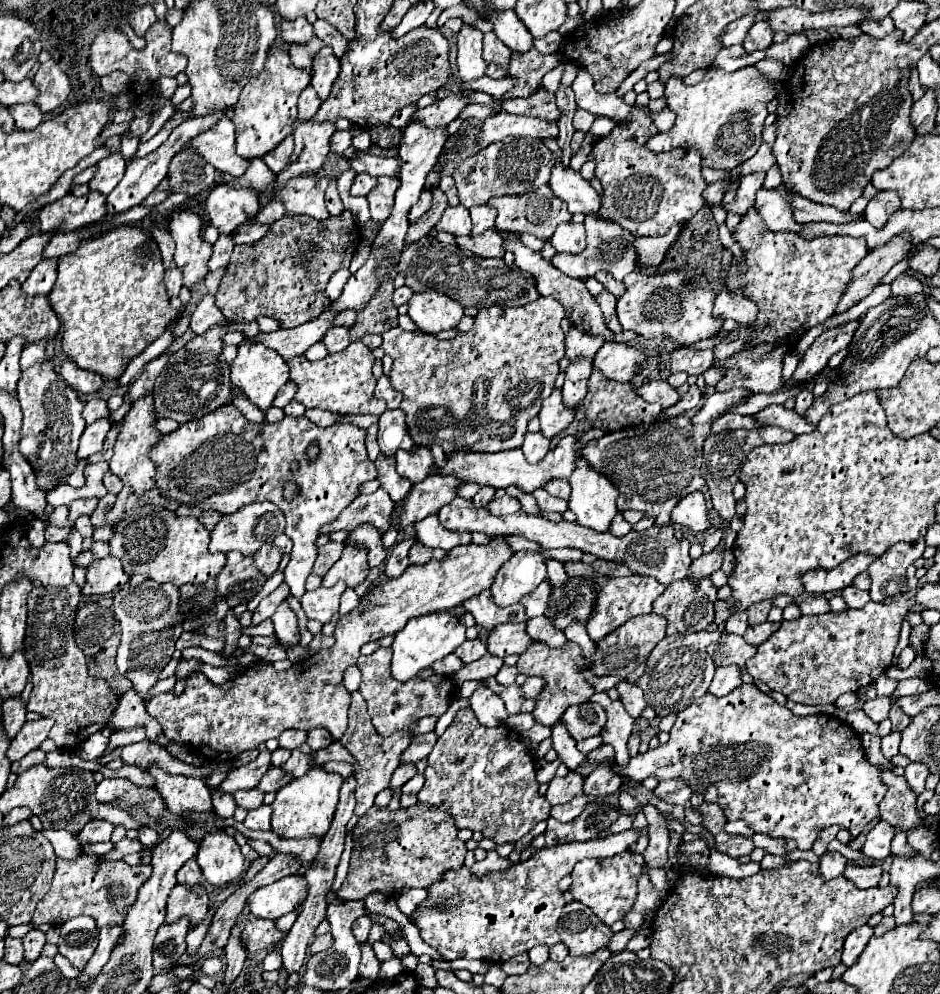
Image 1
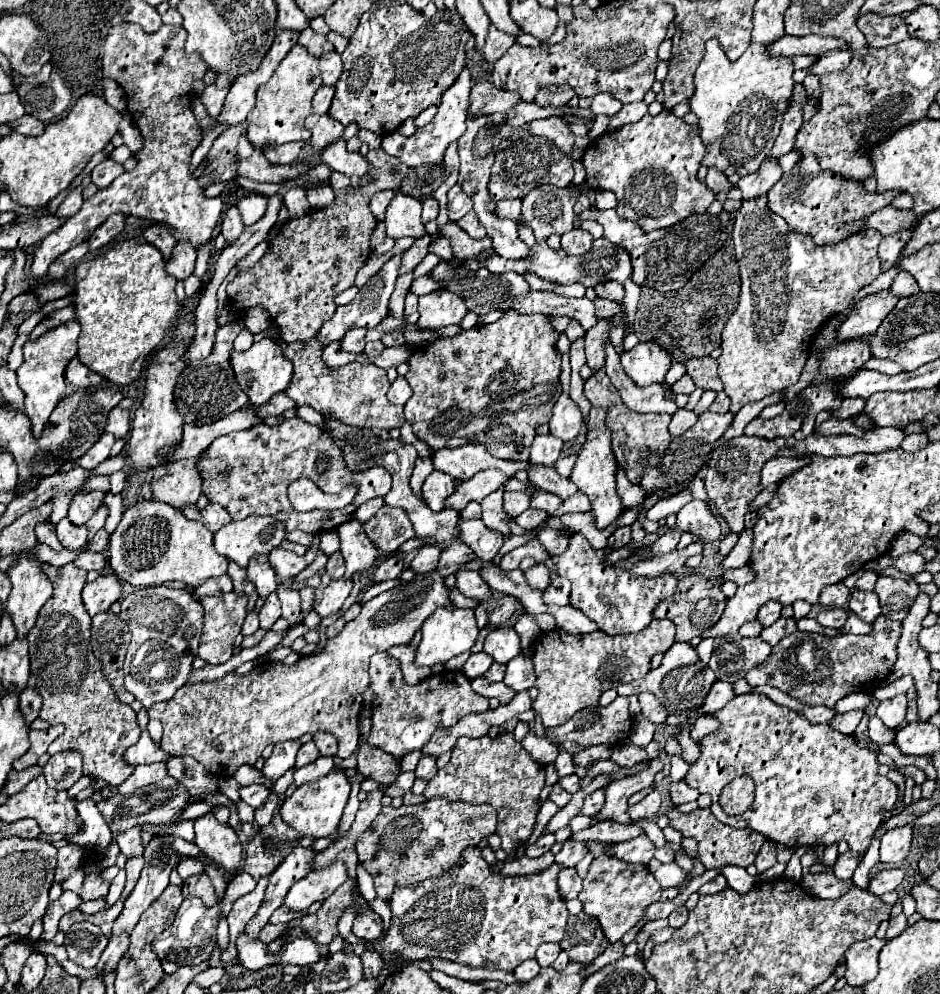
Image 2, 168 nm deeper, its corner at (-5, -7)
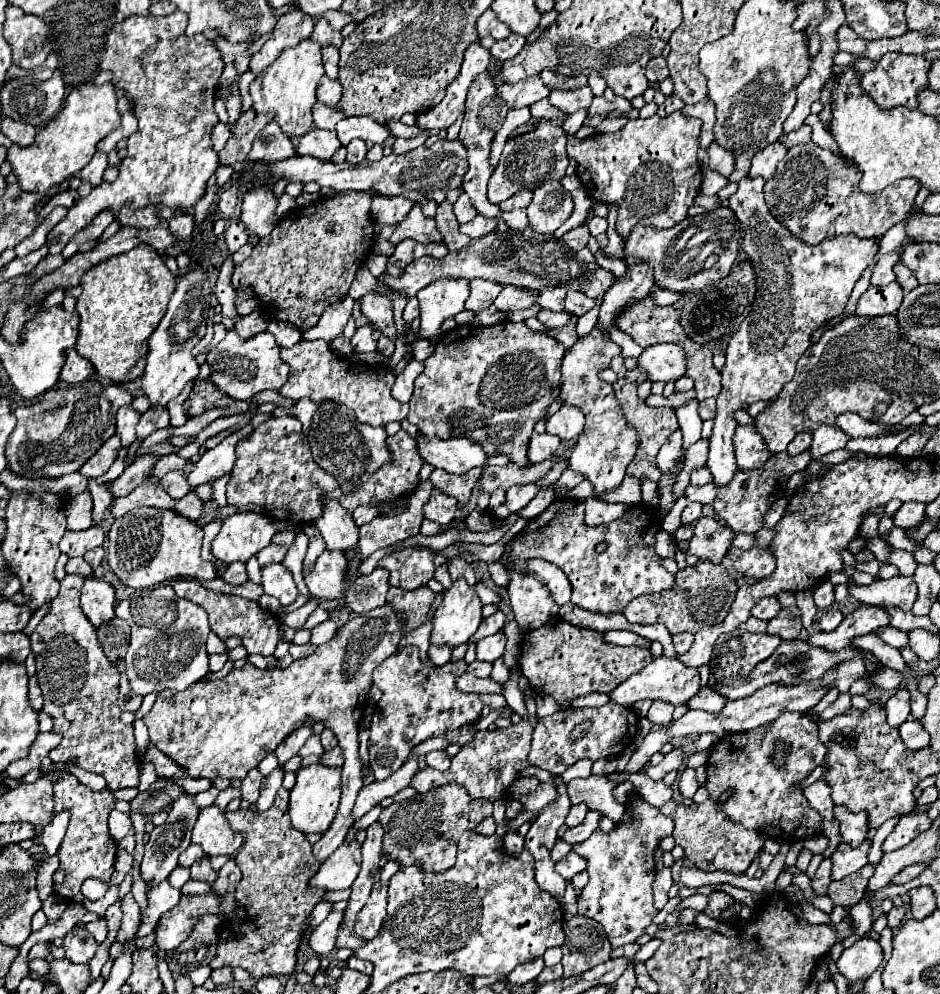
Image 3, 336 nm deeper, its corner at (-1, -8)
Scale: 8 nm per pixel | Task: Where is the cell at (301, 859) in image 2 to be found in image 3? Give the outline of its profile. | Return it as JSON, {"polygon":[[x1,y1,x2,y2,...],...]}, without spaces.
{"polygon":[[385,603,349,619,329,643,319,645,313,655,297,659,285,669,257,669,245,663,243,669,231,669,223,679,199,681,179,693,163,691,143,717,151,743,185,767,189,777,245,779,247,771,257,767,267,753,273,753,291,731,307,721,323,721,335,733,345,757,341,767,343,795,337,817,329,831,313,845,315,859,325,861,343,843,347,829,353,825,351,809,363,787,357,733,371,689,371,673,383,659,397,651,405,635,403,629,405,619,399,617,391,603]]}

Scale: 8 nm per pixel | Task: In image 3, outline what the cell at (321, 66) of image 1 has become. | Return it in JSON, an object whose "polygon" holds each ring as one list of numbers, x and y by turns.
{"polygon":[[323,47,323,67,325,75,329,79,337,79,337,61,339,61,339,49,337,47]]}

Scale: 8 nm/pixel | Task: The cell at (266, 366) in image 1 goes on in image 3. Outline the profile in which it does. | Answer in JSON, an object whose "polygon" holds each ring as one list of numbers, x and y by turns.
{"polygon":[[229,331,225,339,207,353,207,361,211,363,211,379,215,385,229,397,241,401,249,401,265,389,279,391,289,377,289,367,279,357,275,337,269,333,257,333,251,339,241,339,235,331]]}

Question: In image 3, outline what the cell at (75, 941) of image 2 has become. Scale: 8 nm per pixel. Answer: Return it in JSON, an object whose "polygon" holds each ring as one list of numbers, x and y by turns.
{"polygon":[[75,927,63,937,63,949,65,949,65,955,67,955,69,961,83,965,83,963,89,963,95,957,97,943,87,929]]}

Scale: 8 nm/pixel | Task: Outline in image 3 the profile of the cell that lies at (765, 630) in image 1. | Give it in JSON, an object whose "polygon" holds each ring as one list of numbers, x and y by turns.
{"polygon":[[793,605,789,609,779,611,777,617,773,617,767,625,769,635,779,635,781,639,797,639,801,633,801,617,799,609]]}

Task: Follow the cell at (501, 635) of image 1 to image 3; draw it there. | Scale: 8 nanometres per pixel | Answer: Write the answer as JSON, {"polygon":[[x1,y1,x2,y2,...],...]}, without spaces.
{"polygon":[[503,631,481,639,477,643,477,659,479,661,489,661,489,663,497,661,505,651,505,643,507,643,507,637,505,637]]}

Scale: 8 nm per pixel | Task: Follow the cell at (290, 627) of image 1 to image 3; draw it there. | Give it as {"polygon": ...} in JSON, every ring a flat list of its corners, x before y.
{"polygon":[[271,563,271,565,263,567,261,575,263,575,263,591,267,595,277,597,283,607,295,603,297,587,295,587,295,581,293,581,291,573,287,571,287,567,283,567,281,563]]}

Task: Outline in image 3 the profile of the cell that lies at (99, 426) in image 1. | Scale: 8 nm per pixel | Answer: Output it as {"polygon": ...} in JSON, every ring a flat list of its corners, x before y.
{"polygon":[[113,435,111,439,107,439,107,443,103,443,103,447,99,447,99,451,91,459,87,459,87,463,83,463,83,467,79,469,79,473,85,475,85,477,89,477,89,479,101,477,113,465,119,449,121,449,119,437]]}

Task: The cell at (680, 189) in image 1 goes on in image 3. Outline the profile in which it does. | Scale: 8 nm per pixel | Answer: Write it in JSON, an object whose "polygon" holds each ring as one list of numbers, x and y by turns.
{"polygon":[[675,111,667,117,653,115,649,119,629,119,627,125,617,133,593,133,585,139,569,137,567,155,577,161,577,177,581,179,591,199,599,203,619,205,617,233,625,237,635,225,669,229,687,217,687,211,693,205,701,185,701,169,697,163,699,133,701,133,701,119,683,117,681,111]]}

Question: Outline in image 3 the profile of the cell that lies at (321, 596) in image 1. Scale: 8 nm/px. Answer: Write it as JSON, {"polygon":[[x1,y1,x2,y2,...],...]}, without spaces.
{"polygon":[[325,551,317,559,311,575,305,577,305,583,311,591,311,595,321,601,339,599,345,591,347,567,349,567,349,563,341,551]]}

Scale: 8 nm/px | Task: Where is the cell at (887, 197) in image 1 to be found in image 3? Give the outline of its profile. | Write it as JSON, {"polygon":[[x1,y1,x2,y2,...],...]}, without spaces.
{"polygon":[[891,251,887,255,883,255,877,265,873,267,873,275,871,275,871,285,889,285,895,281,895,273,893,273,893,265,901,259,899,251]]}

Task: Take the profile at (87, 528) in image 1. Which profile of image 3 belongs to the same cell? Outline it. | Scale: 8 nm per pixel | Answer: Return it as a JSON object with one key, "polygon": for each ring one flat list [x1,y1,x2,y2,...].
{"polygon":[[95,479,89,481,89,491,93,495,93,525,101,525,103,519,105,519,105,513,109,511,111,507,111,501,113,501,113,495,109,493,107,485,99,485]]}

